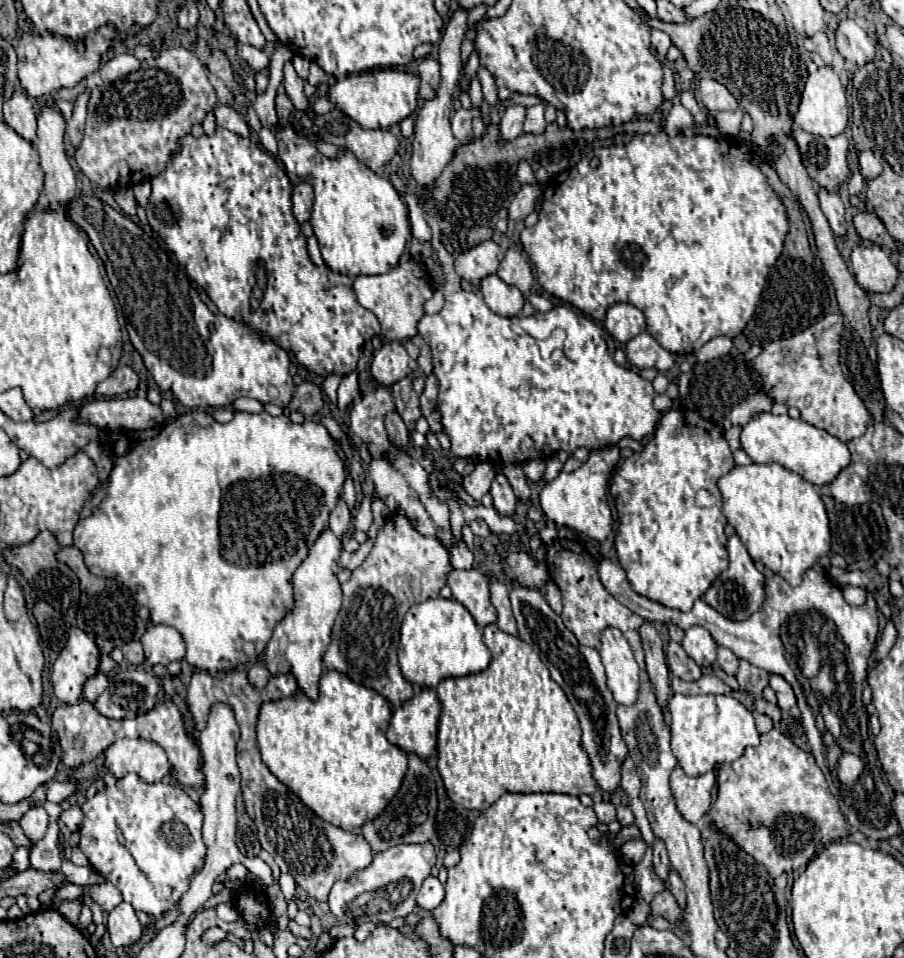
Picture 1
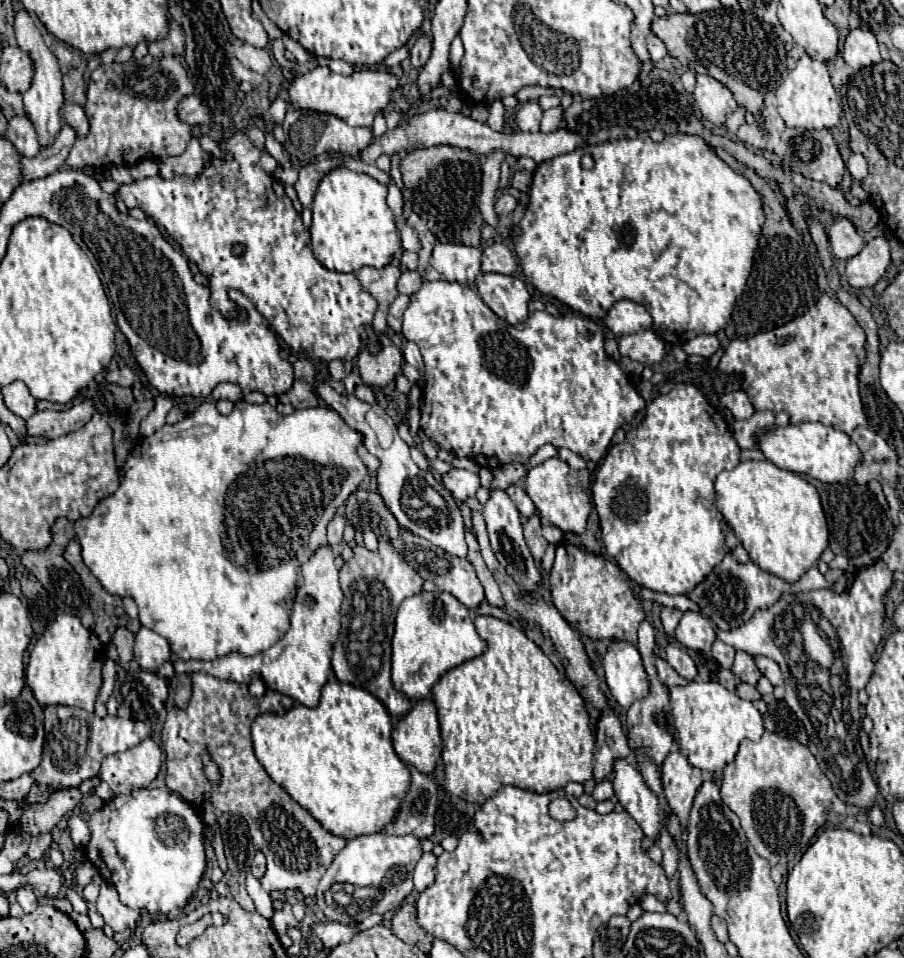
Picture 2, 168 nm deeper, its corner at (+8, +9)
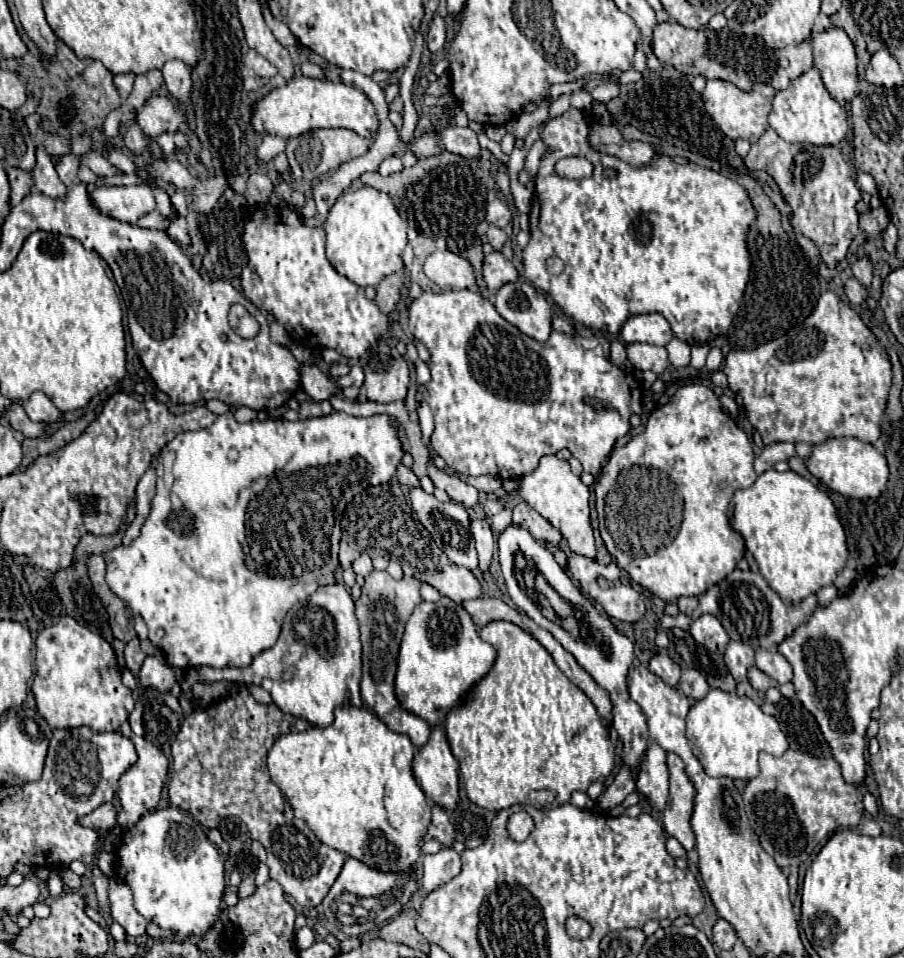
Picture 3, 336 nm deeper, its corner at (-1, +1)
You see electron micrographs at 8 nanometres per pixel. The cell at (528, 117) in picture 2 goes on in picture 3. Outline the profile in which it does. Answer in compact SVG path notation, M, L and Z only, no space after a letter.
M539 138L539 140L535 140L535 144L529 148L527 158L525 158L525 170L527 170L531 176L537 174L537 168L539 168L539 162L541 162L543 152L545 152L545 142Z

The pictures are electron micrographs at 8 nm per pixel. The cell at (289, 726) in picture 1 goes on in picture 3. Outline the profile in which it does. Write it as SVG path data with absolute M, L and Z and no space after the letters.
M341 706L335 710L335 722L327 728L311 726L305 732L279 736L267 752L267 766L271 780L281 788L295 816L305 820L323 844L371 868L403 872L419 868L419 842L431 820L431 806L411 772L413 754L415 746L409 736L389 730L369 708Z

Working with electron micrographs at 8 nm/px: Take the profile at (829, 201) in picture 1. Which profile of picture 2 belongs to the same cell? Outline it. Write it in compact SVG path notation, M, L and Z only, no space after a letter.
M836 216L828 230L828 238L830 238L832 252L838 260L848 260L848 258L860 254L860 250L864 248L862 236L856 232L856 228L852 226L852 222L848 218Z

